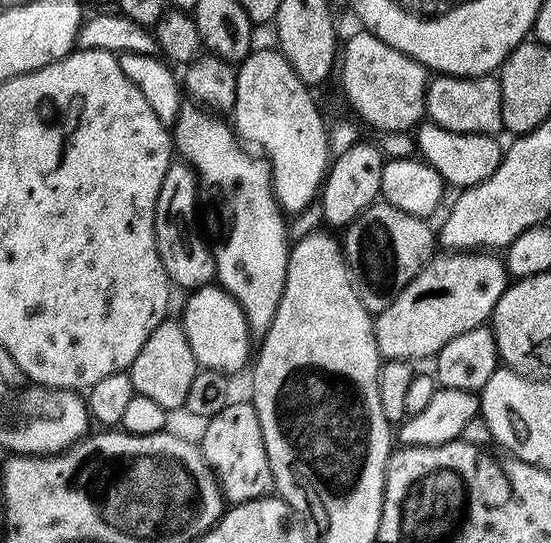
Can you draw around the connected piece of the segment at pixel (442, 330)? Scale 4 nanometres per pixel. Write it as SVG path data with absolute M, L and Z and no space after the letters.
M473 249L433 255L395 301L375 316L376 344L381 356L401 361L436 356L442 345L458 337L458 333L483 327L491 320L494 305L498 305L498 297L502 297L509 282L499 254Z

